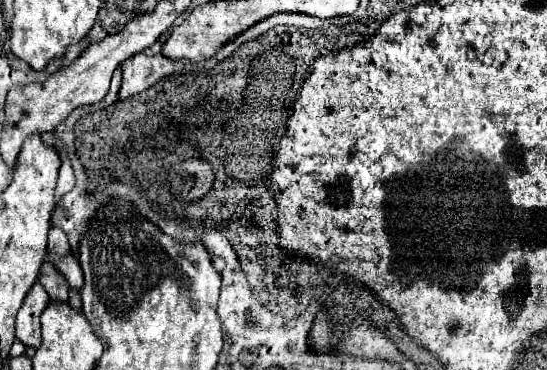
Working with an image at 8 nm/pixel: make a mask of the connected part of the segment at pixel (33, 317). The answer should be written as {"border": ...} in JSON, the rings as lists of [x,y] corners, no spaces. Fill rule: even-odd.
{"border":[[[36,283],[28,291],[28,295],[16,315],[16,339],[22,341],[26,347],[34,347],[34,349],[40,347],[40,343],[42,343],[40,315],[48,307],[48,303],[50,303],[50,297],[48,297],[46,289],[40,283]]]}

